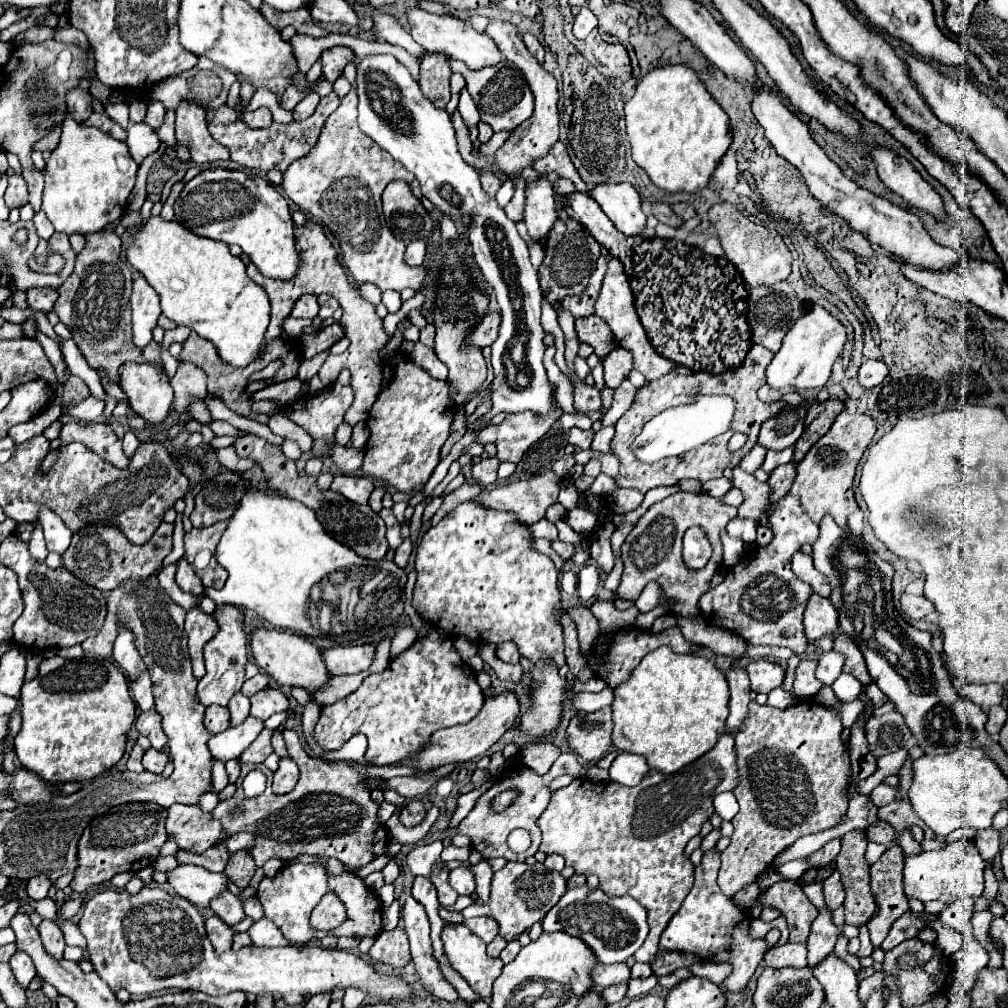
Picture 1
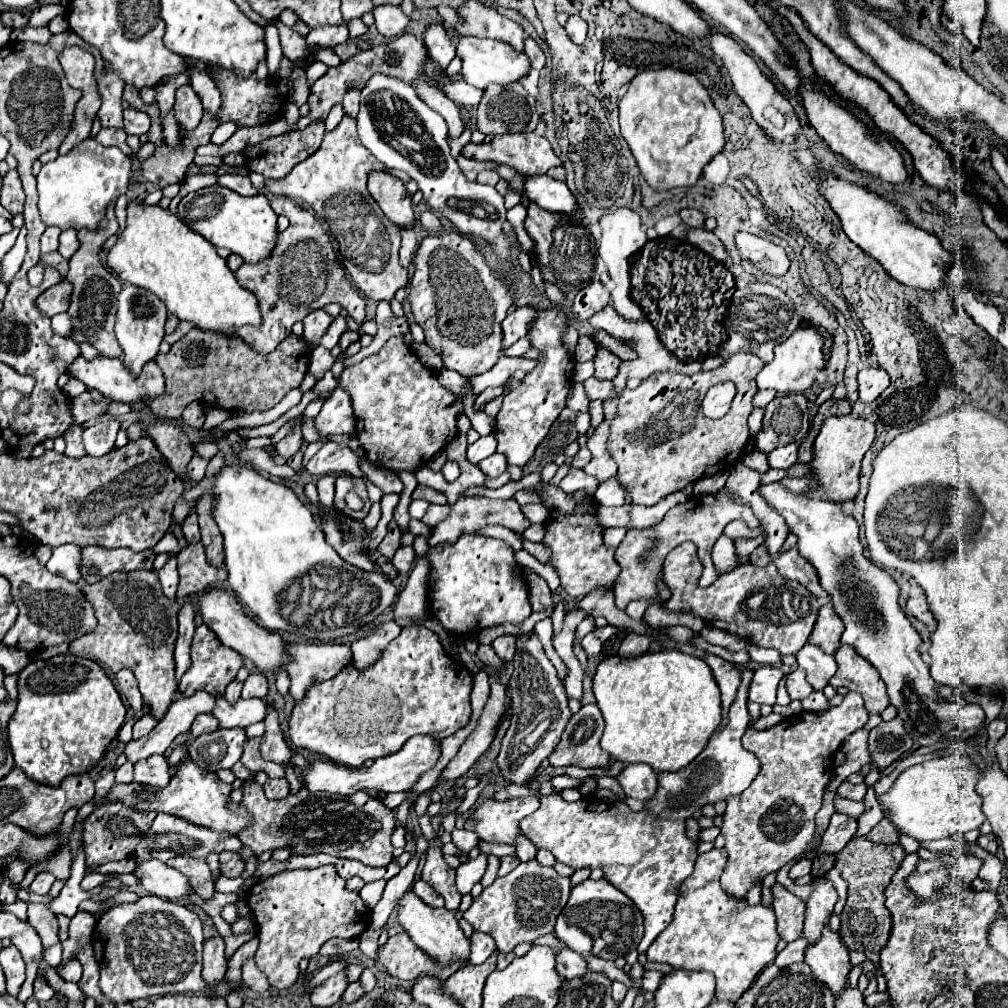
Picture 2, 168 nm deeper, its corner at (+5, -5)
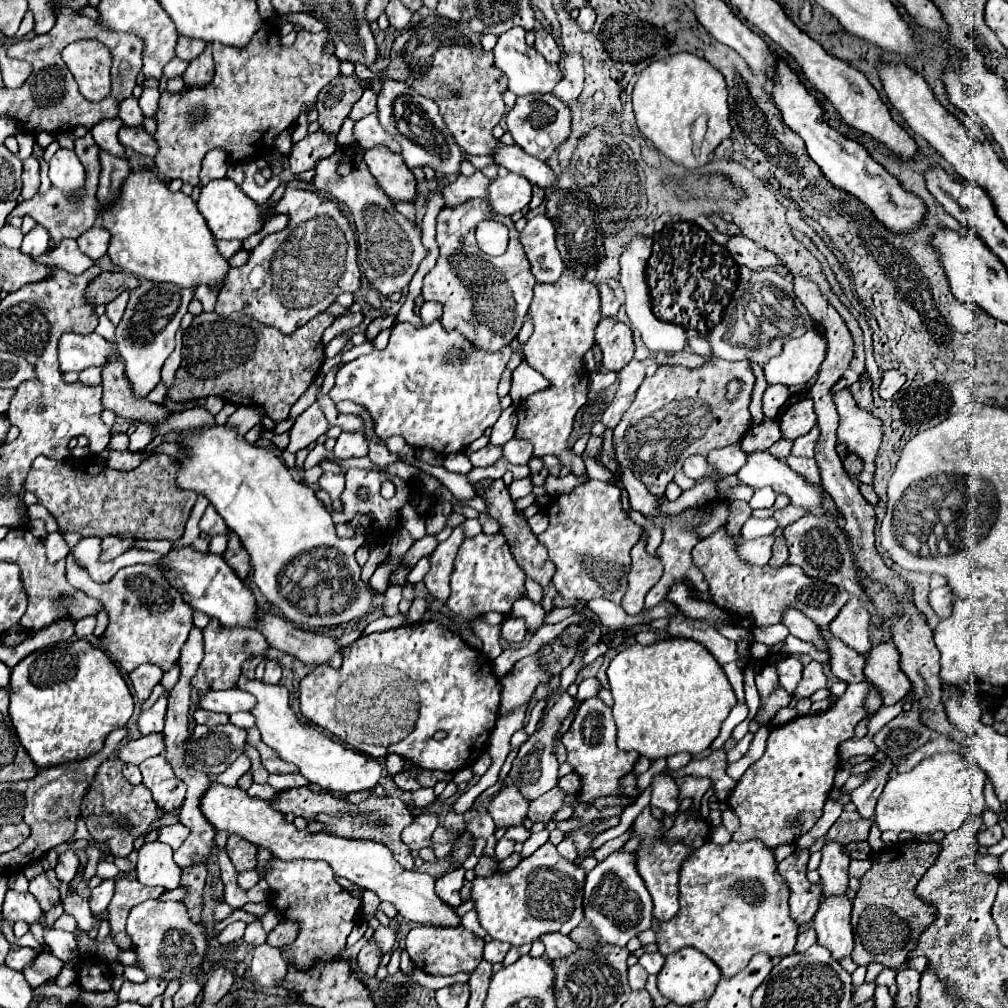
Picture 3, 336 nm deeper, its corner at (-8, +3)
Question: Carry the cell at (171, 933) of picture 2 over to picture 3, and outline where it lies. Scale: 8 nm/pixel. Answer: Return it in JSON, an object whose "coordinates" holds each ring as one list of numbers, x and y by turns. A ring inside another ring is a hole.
{"coordinates":[[145,900,143,904,131,908,127,916,127,936,133,942,137,968,141,968,149,978,183,982,189,976,197,974,203,966,207,926,203,922,189,920,187,906,183,902]]}

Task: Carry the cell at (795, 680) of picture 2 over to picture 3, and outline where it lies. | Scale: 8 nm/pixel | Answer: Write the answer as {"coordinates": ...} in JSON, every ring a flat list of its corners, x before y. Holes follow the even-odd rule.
{"coordinates":[[811,660,805,668,803,668,803,678,795,690,795,698,809,698,815,690,825,688,827,686,827,678,823,674,823,668,819,662]]}

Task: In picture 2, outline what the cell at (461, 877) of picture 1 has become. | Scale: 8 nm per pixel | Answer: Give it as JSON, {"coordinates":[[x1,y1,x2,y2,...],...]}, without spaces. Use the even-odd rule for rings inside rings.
{"coordinates":[[480,854,476,860,468,860,466,864,460,864,460,868,456,870,456,888,460,894,470,894,472,886,476,882,480,882,480,878,484,876,488,866,488,856]]}

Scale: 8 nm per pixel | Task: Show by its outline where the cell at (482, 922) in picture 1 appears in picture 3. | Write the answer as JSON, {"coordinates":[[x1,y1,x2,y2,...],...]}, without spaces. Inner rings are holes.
{"coordinates":[[489,940,487,944,485,944,485,960,487,962,503,962,503,958,505,958,505,954,507,954,507,950,509,950,511,946,507,944,507,942,499,942,499,940]]}

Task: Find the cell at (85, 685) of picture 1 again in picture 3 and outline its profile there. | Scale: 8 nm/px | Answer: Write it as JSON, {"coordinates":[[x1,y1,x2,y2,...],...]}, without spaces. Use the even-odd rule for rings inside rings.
{"coordinates":[[71,638,35,650,11,672,9,716,37,768,79,762,105,744,109,732,123,728,133,714,133,696,111,658,87,640]]}

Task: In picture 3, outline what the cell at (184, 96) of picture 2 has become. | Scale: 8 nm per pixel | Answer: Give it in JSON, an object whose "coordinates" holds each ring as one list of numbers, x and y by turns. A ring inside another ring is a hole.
{"coordinates":[[207,44,207,50,189,64,189,68,183,74,183,80,187,88,203,88,213,80,213,76,215,76,215,66,211,58,211,46]]}

